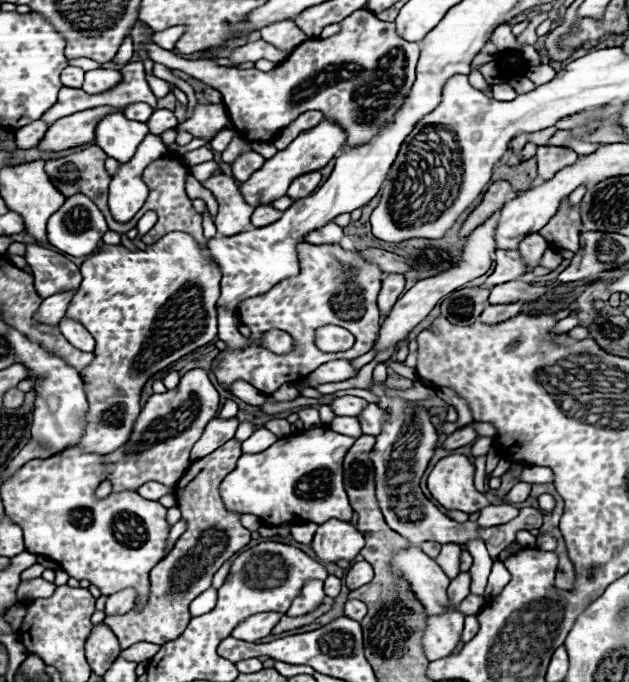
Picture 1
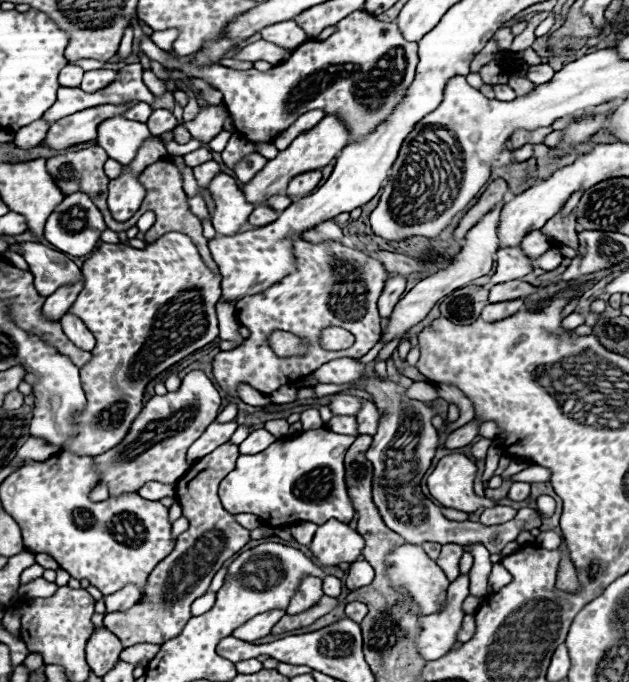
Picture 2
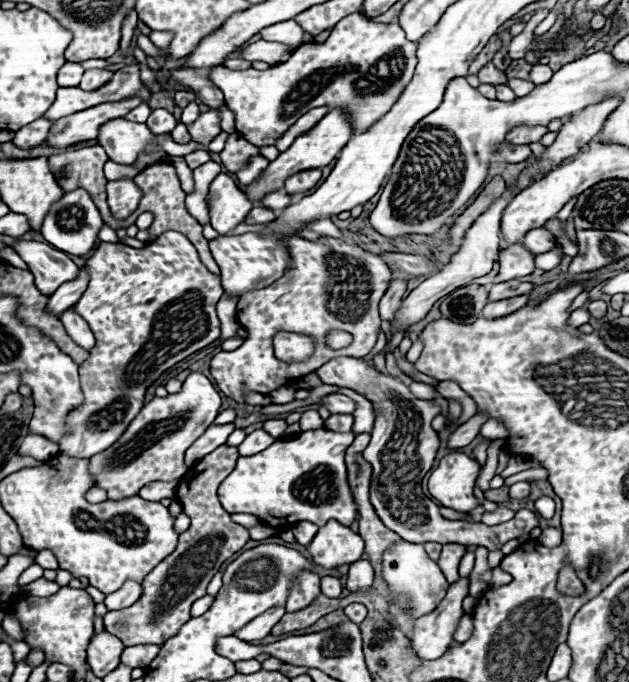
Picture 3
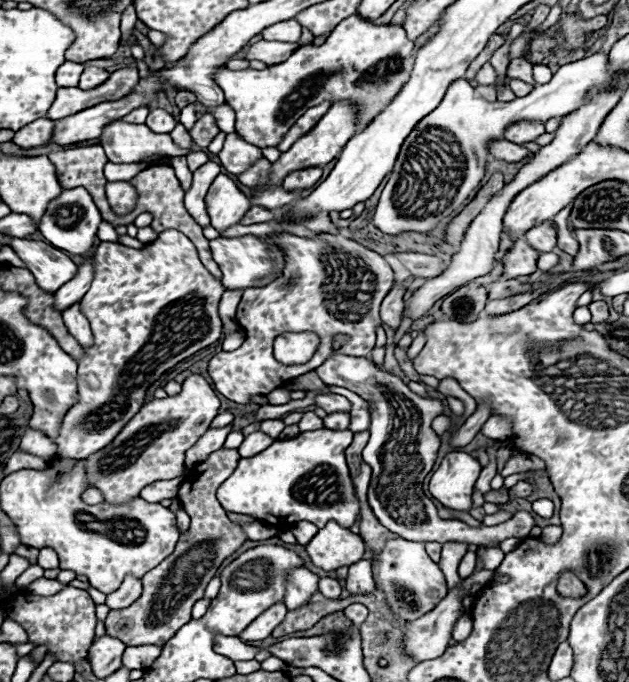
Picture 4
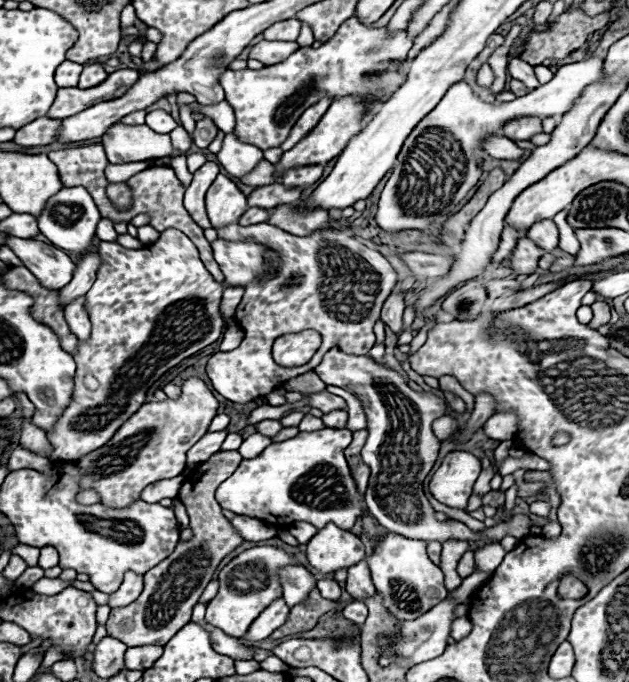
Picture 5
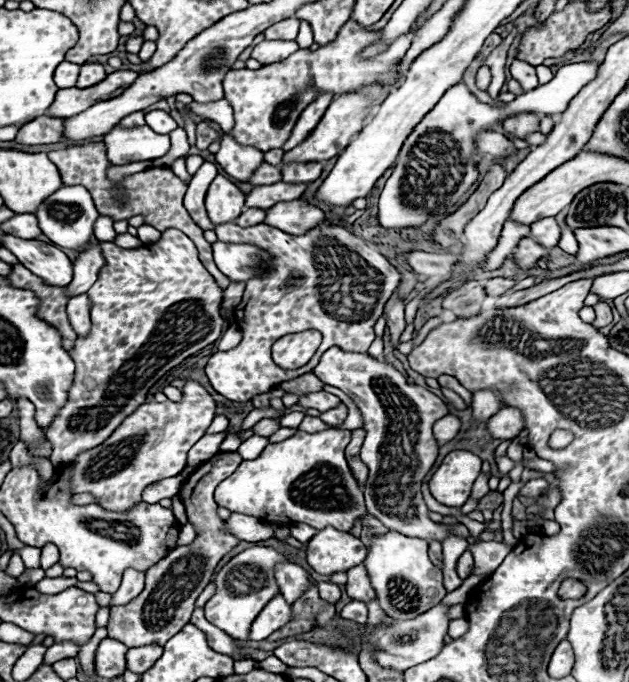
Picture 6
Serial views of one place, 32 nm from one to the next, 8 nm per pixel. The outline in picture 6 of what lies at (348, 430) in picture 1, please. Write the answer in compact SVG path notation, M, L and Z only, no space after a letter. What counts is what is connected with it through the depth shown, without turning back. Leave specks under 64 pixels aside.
M342 404L342 406L336 406L334 410L326 410L326 412L322 412L320 418L322 418L326 424L330 424L330 426L338 426L338 424L344 422L346 414L348 414L348 408Z

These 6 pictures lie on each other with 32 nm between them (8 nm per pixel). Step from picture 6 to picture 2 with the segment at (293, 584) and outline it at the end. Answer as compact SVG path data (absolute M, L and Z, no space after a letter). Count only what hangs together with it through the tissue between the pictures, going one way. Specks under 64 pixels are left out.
M316 576L302 578L302 586L298 586L294 596L290 598L286 614L298 614L298 612L308 610L320 600L320 596L322 596L322 580Z

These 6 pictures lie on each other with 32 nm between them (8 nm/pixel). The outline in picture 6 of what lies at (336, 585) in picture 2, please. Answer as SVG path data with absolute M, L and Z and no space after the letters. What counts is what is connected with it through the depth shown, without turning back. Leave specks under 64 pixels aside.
M320 582L318 584L318 590L320 590L320 598L324 598L326 602L330 604L336 604L340 600L340 588L336 584L330 584L330 582Z

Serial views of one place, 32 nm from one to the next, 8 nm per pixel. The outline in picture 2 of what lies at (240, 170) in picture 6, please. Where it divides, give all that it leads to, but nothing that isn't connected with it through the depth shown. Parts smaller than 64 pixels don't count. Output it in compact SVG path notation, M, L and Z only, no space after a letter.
M234 132L234 134L230 136L230 140L228 140L224 152L221 152L222 162L224 162L230 170L234 170L236 164L238 164L242 158L246 158L248 154L254 154L254 152L256 152L256 150L254 150L254 144L250 144L250 142L244 140L238 132Z

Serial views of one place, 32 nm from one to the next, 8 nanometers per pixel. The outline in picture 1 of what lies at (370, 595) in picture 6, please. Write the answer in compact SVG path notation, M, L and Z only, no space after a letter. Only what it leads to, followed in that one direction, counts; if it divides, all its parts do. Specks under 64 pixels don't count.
M360 560L360 562L354 562L346 574L346 586L350 590L358 588L358 586L364 586L368 584L370 580L374 578L374 572L372 572L372 566L366 562L366 560Z

